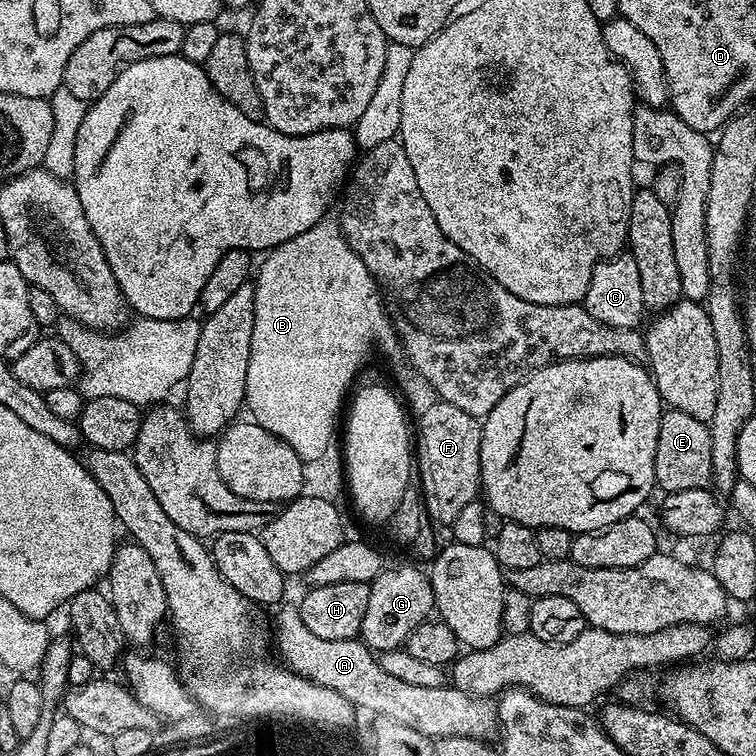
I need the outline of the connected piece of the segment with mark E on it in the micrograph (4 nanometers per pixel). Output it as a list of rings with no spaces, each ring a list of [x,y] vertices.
[[[677,408],[665,411],[658,426],[658,450],[654,458],[656,482],[661,493],[708,488],[712,479],[710,427],[705,421],[690,418]]]

